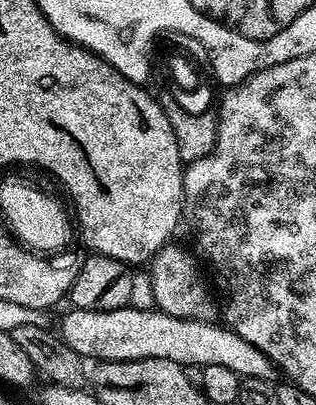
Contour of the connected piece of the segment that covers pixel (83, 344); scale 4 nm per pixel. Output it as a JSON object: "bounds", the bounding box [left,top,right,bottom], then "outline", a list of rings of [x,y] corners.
{"bounds":[61,305,277,379],"outline":[[[130,305],[122,306],[116,310],[77,310],[68,309],[68,314],[62,315],[61,322],[67,325],[66,334],[62,335],[63,341],[69,344],[84,359],[98,360],[99,362],[128,362],[129,360],[145,360],[146,358],[168,358],[177,363],[178,366],[199,365],[201,367],[209,364],[222,364],[232,372],[237,372],[239,377],[274,379],[277,367],[271,358],[261,352],[261,348],[255,348],[249,344],[249,340],[241,340],[237,332],[233,332],[226,325],[214,326],[211,320],[201,318],[178,318],[169,316],[164,310],[154,308],[147,311],[139,311]]]}

